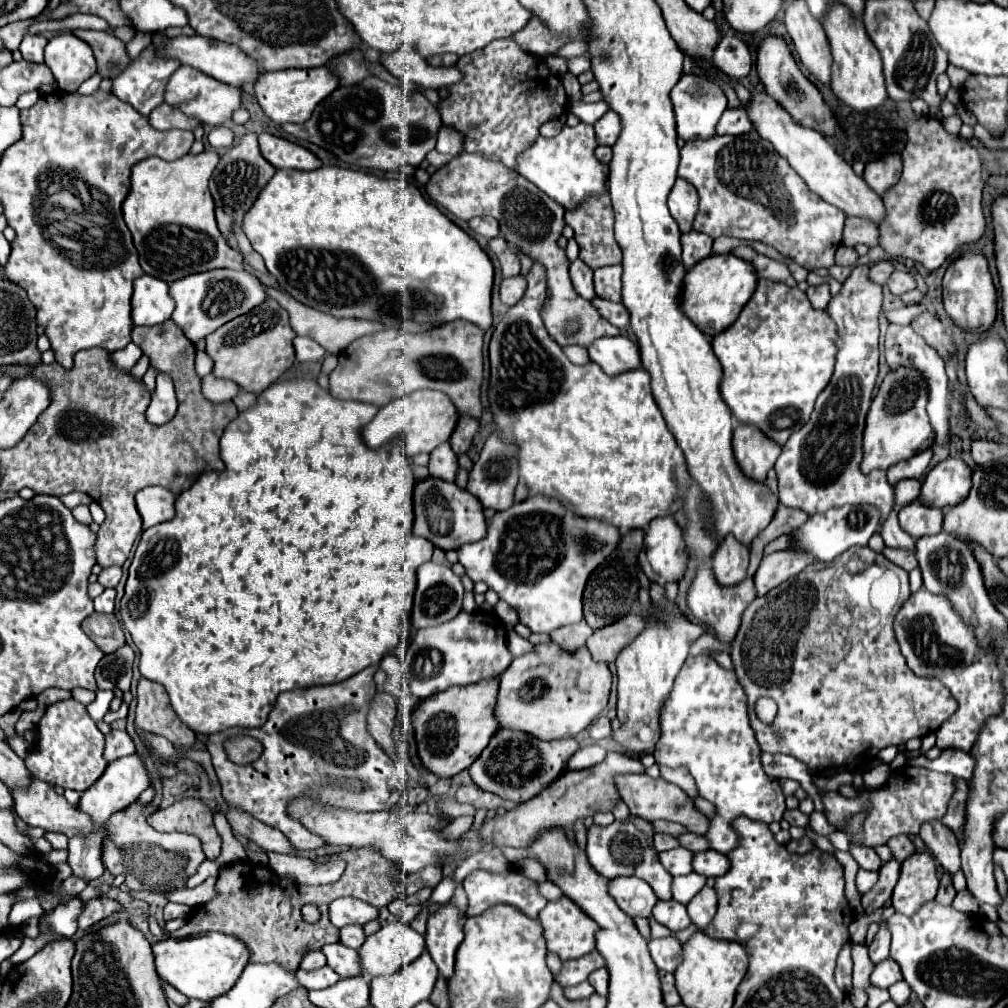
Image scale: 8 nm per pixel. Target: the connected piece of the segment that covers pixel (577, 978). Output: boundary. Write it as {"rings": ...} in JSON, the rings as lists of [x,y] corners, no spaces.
{"rings":[[[597,950],[585,954],[583,958],[563,962],[561,972],[557,974],[559,984],[561,984],[561,986],[575,986],[575,984],[587,980],[587,976],[589,976],[593,970],[599,968],[597,962],[603,962],[603,956],[599,956]]]}

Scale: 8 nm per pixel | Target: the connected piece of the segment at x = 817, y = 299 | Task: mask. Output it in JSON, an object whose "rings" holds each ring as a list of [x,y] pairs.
{"rings":[[[829,284],[809,286],[809,290],[807,290],[807,296],[809,296],[809,300],[811,300],[811,304],[813,304],[815,308],[821,308],[821,310],[823,310],[823,308],[829,304],[829,300],[831,300]]]}

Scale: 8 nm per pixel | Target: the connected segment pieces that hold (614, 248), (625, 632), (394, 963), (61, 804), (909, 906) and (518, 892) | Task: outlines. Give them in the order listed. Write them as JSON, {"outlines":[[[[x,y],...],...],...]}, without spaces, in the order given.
{"outlines":[[[[607,192],[603,196],[585,200],[577,210],[567,210],[565,222],[575,230],[575,240],[581,248],[579,258],[583,258],[583,262],[587,262],[587,266],[591,266],[595,270],[601,266],[621,262],[621,248],[613,238],[613,208],[611,208],[611,198]]],[[[627,614],[619,622],[605,626],[603,630],[595,630],[595,634],[587,640],[587,648],[591,652],[591,658],[597,662],[613,664],[619,656],[619,652],[629,646],[633,638],[643,632],[645,618],[639,614]]],[[[395,920],[383,924],[375,934],[367,936],[363,946],[357,950],[359,966],[363,974],[387,976],[395,974],[425,948],[425,938],[411,926]]],[[[33,778],[31,782],[31,790],[25,792],[13,792],[13,800],[15,800],[15,814],[27,824],[27,826],[37,826],[43,828],[47,832],[61,832],[69,838],[73,836],[87,836],[91,832],[95,832],[95,822],[91,822],[91,816],[81,812],[79,806],[69,804],[61,794],[57,794],[53,790],[53,786],[49,786],[47,782],[41,782],[37,778]]],[[[915,852],[901,864],[901,876],[893,890],[893,908],[901,914],[915,914],[919,906],[933,900],[939,878],[937,866],[929,852]]],[[[509,868],[507,872],[501,872],[501,874],[493,874],[493,872],[485,872],[485,870],[475,870],[471,872],[465,880],[463,880],[463,888],[467,892],[467,898],[469,898],[469,908],[467,908],[467,916],[477,916],[481,914],[483,910],[487,910],[489,906],[493,904],[513,904],[517,906],[523,914],[531,916],[531,918],[537,918],[539,910],[547,904],[547,900],[539,894],[539,884],[535,880],[529,880],[525,878],[519,870],[515,868]]]]}

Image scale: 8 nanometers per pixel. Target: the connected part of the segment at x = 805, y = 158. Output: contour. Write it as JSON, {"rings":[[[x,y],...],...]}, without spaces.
{"rings":[[[753,94],[751,106],[747,108],[749,118],[759,132],[761,138],[769,140],[775,150],[787,158],[789,166],[805,180],[809,190],[813,190],[817,196],[821,196],[825,202],[841,208],[847,216],[859,216],[867,218],[873,224],[881,224],[887,216],[887,210],[883,206],[883,200],[879,194],[875,194],[861,176],[853,172],[853,168],[835,152],[835,148],[815,130],[803,128],[791,120],[791,116],[767,94]]]}

